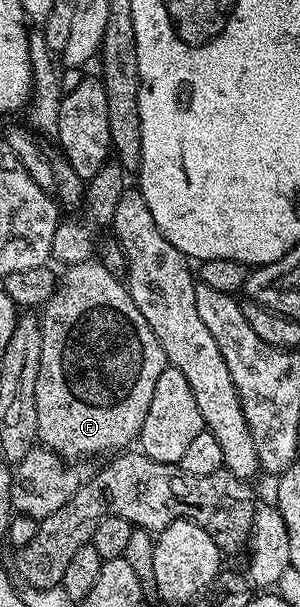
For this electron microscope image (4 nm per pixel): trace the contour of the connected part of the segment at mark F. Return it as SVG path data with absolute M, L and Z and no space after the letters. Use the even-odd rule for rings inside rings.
M98 261L72 263L64 271L67 272L58 280L53 297L47 302L39 319L43 340L41 341L41 369L37 369L37 429L39 430L37 439L42 446L54 451L65 461L91 461L87 459L93 458L94 455L103 455L106 451L122 452L138 440L141 425L145 425L145 413L149 413L149 401L153 401L153 388L157 385L157 377L161 377L161 373L169 364L153 329L149 329L149 321L141 317L141 309L127 292L124 280L116 272L105 269L105 265Z

